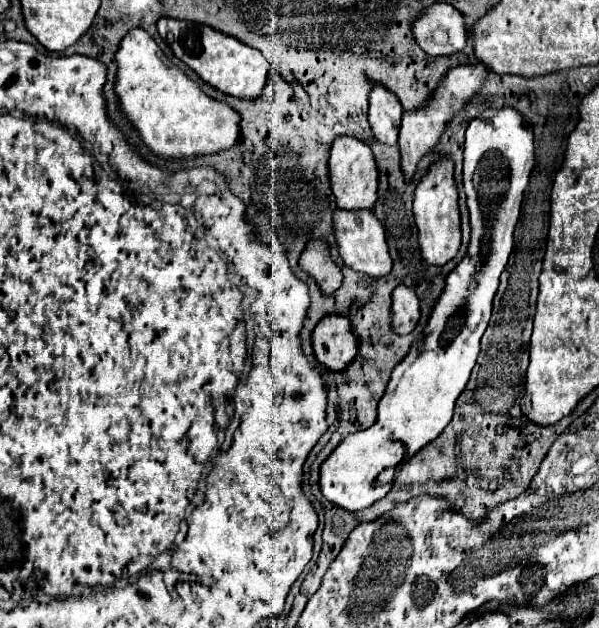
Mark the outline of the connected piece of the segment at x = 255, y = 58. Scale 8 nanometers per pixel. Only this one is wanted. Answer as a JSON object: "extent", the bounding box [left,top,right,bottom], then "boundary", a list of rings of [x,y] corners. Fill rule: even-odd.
{"extent":[157,17,269,101],"boundary":[[[163,17],[159,19],[157,29],[161,39],[173,49],[173,55],[181,59],[189,69],[193,69],[207,85],[237,99],[255,101],[263,97],[263,89],[267,85],[269,75],[269,63],[261,51],[237,41],[235,37],[223,35],[207,25],[197,25],[189,21]]]}

